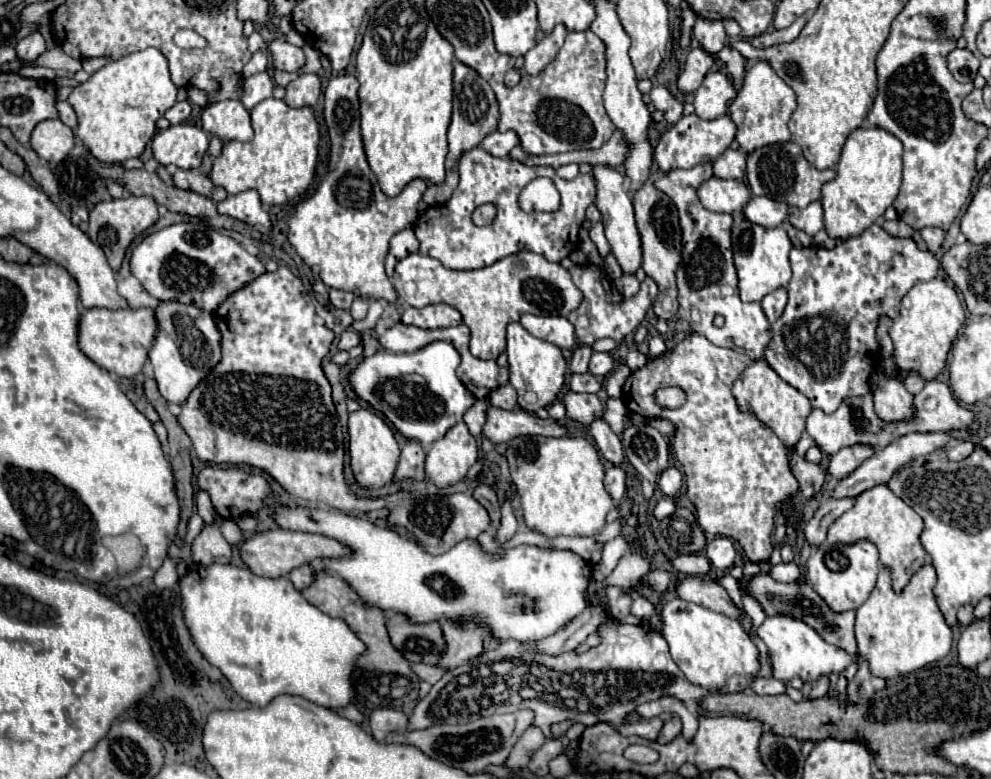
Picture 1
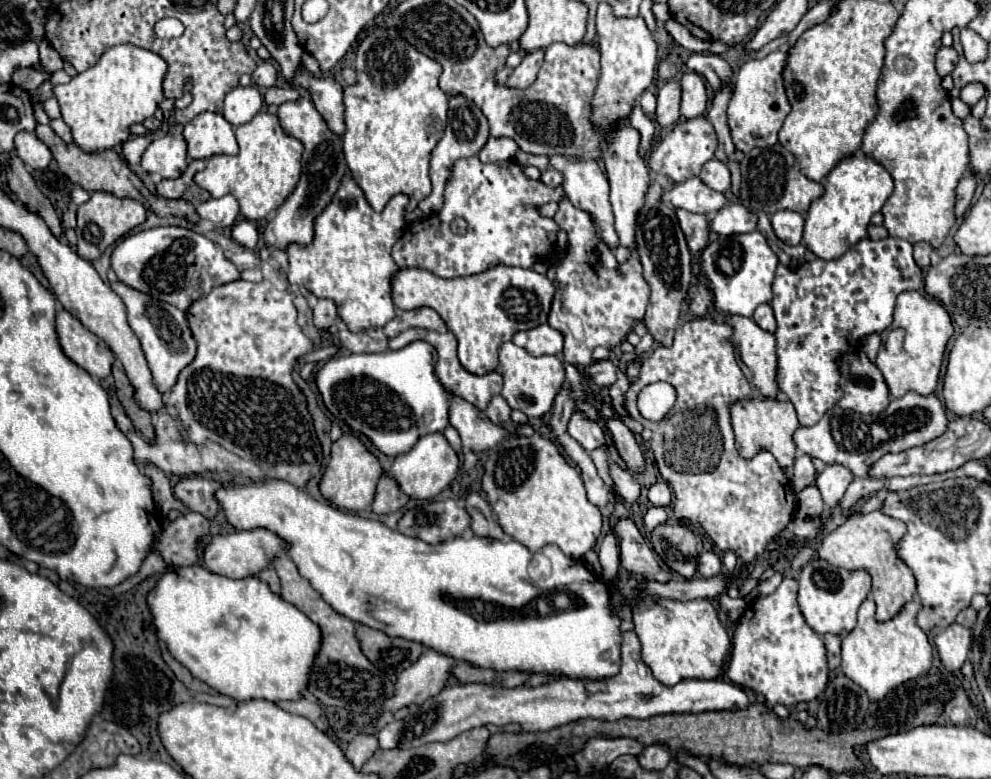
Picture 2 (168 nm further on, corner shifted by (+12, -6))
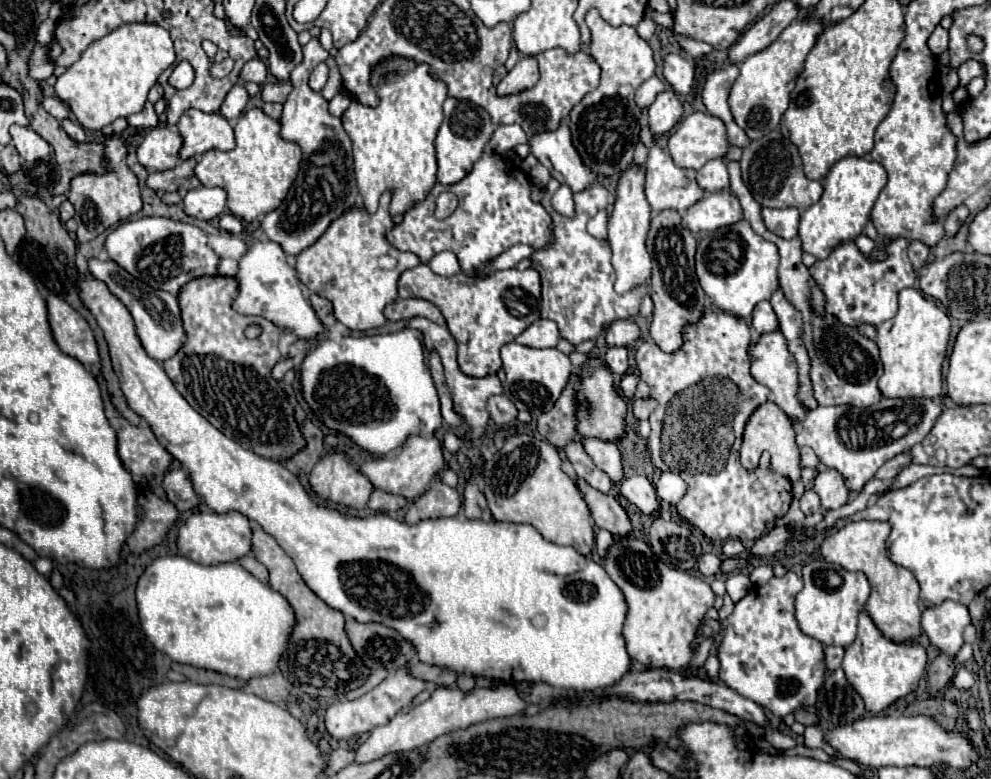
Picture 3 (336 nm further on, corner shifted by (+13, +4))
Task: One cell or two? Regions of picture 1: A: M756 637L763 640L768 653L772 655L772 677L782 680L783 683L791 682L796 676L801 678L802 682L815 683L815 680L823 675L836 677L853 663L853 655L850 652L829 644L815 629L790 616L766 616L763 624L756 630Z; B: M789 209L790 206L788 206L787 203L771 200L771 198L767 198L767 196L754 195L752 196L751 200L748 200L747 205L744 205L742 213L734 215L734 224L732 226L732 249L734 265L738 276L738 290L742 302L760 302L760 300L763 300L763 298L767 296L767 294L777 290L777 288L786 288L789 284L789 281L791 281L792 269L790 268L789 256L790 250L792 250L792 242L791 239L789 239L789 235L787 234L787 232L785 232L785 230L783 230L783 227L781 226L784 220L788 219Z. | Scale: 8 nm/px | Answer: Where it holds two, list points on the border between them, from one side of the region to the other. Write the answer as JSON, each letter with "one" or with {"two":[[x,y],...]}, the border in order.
{"A":"one","B":{"two":[[741,213],[745,218],[760,226],[768,228],[780,226]]}}

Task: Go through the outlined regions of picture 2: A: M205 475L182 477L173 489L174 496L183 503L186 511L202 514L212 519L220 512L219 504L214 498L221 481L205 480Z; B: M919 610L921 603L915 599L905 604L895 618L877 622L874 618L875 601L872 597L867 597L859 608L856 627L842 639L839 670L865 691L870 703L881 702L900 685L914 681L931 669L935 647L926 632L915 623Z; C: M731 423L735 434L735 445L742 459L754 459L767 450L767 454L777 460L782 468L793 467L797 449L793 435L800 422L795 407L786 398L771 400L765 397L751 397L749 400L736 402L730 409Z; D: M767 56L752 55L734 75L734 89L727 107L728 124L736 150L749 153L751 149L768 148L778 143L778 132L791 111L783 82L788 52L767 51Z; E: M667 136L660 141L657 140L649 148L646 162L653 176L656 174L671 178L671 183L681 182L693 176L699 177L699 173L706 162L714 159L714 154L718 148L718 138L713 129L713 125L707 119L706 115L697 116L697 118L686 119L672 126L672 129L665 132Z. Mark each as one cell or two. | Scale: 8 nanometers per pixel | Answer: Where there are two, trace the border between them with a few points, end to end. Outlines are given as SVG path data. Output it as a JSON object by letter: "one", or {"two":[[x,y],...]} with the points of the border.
{"A":"one","B":"one","C":"one","D":"one","E":"one"}

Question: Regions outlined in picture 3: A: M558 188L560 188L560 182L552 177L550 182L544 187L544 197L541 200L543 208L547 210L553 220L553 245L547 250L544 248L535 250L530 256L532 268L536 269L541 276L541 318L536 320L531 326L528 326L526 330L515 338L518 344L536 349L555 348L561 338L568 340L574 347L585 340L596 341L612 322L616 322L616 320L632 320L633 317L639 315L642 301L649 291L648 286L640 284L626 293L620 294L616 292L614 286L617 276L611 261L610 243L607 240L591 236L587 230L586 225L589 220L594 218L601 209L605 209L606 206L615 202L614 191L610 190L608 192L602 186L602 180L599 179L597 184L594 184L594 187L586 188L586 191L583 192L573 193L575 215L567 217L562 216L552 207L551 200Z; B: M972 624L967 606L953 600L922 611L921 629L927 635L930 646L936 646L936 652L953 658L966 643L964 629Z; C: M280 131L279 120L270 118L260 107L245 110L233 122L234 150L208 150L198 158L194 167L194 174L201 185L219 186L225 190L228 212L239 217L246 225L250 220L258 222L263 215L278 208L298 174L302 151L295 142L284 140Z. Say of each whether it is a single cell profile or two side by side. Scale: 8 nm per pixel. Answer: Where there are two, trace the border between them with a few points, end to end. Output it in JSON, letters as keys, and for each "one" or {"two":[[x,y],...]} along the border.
{"A":{"two":[[541,318],[551,319],[557,326],[561,337]]},"B":"one","C":"one"}

